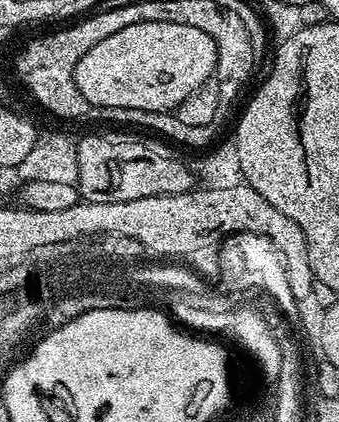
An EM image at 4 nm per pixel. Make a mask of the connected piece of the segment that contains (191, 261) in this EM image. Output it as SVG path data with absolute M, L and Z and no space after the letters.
M244 182L231 189L205 186L201 190L135 198L131 202L81 200L75 206L67 206L67 210L49 210L47 228L35 232L29 240L29 254L54 246L65 246L70 243L68 240L95 236L101 232L106 237L134 239L146 253L149 251L157 256L170 256L170 261L180 262L198 274L213 278L217 276L219 250L226 236L236 232L250 232L266 236L275 250L279 250L287 270L287 286L291 286L291 294L295 299L300 301L311 296L314 279L311 258L307 258L307 238L303 238L303 230L299 230L294 220L287 218L287 214L280 210L275 210L275 206L271 206L263 194L255 194L255 190L251 190L251 186Z

